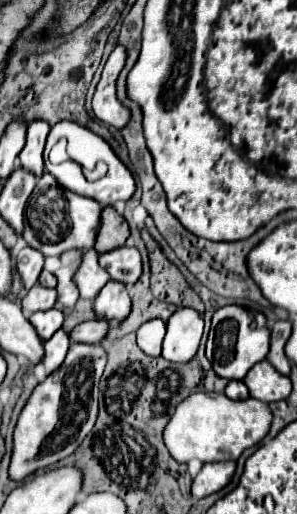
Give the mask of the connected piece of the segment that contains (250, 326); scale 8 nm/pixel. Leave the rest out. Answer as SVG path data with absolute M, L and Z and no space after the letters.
M224 306L216 310L206 342L206 358L210 360L214 372L226 380L242 380L246 372L260 360L266 358L270 344L270 330L266 326L266 316L258 310L248 310L244 306Z

